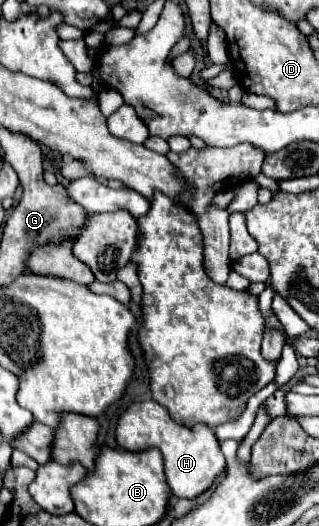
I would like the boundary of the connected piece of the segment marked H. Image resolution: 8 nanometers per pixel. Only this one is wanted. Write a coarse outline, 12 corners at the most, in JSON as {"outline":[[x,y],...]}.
{"outline":[[153,400],[117,422],[129,452],[159,448],[177,498],[199,498],[227,468],[213,428],[179,426]]}

